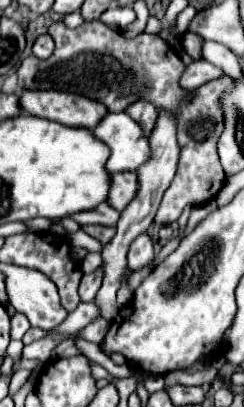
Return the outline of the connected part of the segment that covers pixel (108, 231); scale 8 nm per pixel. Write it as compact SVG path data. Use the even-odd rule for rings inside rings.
M82 226L82 230L92 238L96 238L100 244L108 244L116 234L116 228L108 228L108 226Z

